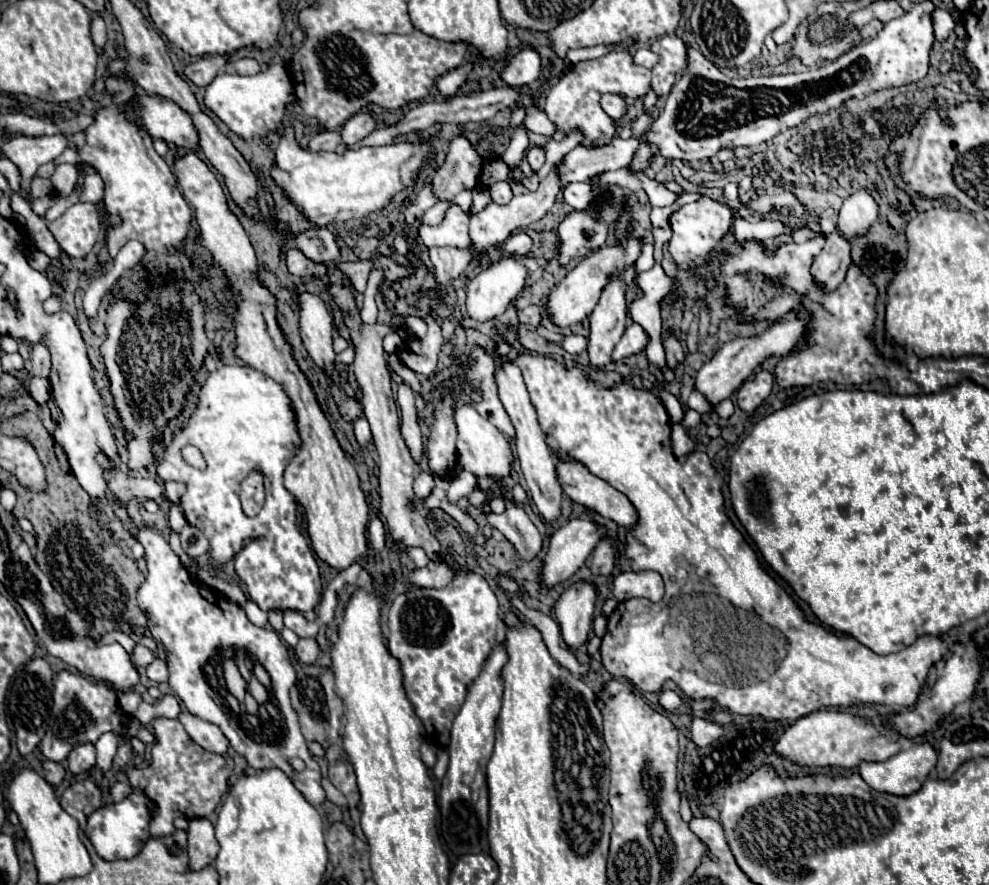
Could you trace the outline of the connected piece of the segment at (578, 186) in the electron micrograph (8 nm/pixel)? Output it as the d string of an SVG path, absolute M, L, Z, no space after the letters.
M567 183L563 187L563 199L565 199L565 203L569 203L575 209L587 209L589 203L593 203L595 199L605 199L605 197L607 197L605 191L601 191L599 195L595 195L591 191L589 183Z

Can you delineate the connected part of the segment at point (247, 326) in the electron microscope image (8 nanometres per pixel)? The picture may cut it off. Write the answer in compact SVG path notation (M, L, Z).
M193 153L181 155L175 159L175 175L179 177L179 185L183 187L183 195L195 207L195 219L201 231L201 243L213 253L215 265L225 271L225 277L233 283L233 287L241 295L241 303L235 315L235 333L237 333L237 349L235 353L247 361L253 369L269 375L277 383L285 387L289 397L293 399L297 427L303 439L301 451L293 457L293 461L285 469L285 487L295 495L295 499L307 511L309 523L309 539L319 559L323 559L335 571L345 571L351 563L367 565L369 561L369 541L367 541L367 523L369 509L365 495L359 487L359 477L355 467L347 461L341 451L329 421L325 419L309 381L299 371L293 361L291 347L287 345L283 331L275 321L275 299L273 295L255 281L257 257L249 243L247 233L243 231L239 219L229 211L225 193L215 179L215 175L207 169L207 165Z

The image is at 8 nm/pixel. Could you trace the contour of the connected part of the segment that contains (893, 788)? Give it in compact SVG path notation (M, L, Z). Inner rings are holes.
M921 743L897 753L895 757L889 757L889 761L861 763L859 775L875 791L887 791L897 797L907 797L921 789L935 763L937 753L933 751L933 747Z

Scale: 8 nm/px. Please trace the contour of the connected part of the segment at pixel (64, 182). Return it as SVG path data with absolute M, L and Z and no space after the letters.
M61 163L57 165L51 181L53 181L53 189L59 197L67 197L73 193L73 187L75 187L75 181L77 181L79 173L77 173L77 167L75 165L69 165L69 163Z

